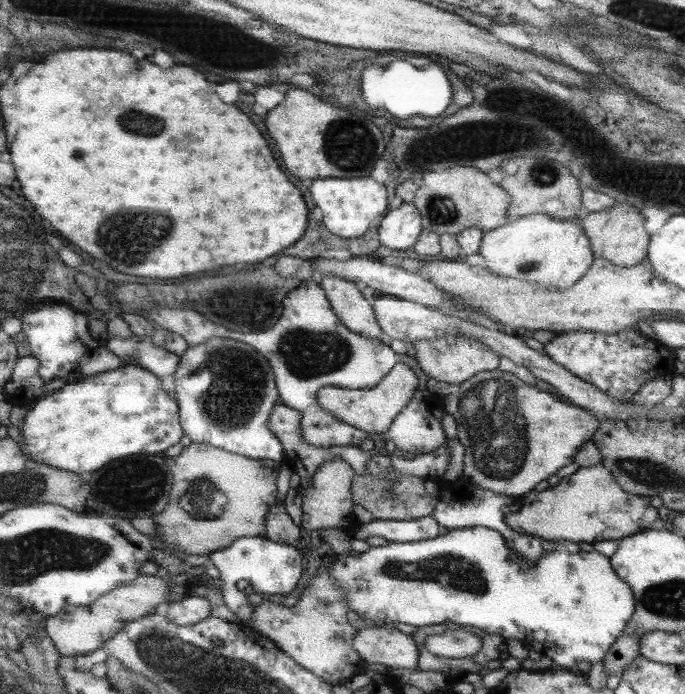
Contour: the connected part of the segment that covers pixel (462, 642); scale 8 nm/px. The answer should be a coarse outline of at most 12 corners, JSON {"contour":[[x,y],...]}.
{"contour":[[448,630],[428,636],[435,656],[462,659],[480,652],[476,634]]}

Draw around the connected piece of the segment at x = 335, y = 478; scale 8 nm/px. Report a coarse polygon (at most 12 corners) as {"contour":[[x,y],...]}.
{"contour":[[350,464],[320,465],[302,492],[306,534],[354,519]]}

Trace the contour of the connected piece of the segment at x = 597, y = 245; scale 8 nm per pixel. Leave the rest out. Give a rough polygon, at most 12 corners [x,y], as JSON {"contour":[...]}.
{"contour":[[614,204],[581,224],[596,260],[621,267],[650,251],[645,217]]}

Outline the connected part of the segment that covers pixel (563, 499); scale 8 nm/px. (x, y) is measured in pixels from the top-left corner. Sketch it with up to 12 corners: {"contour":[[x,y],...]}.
{"contour":[[601,462],[530,492],[506,524],[593,545],[656,527]]}

